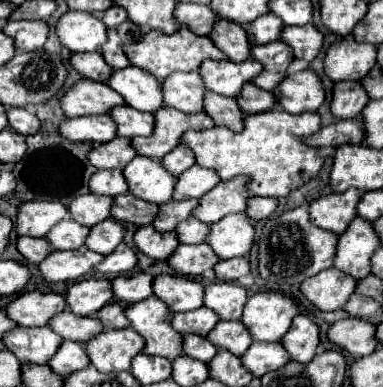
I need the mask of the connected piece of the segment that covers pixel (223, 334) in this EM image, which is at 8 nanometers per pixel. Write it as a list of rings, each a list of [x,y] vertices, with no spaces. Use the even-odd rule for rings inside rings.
[[[219,321],[215,325],[215,329],[207,335],[207,339],[213,345],[217,345],[221,349],[227,349],[227,351],[231,351],[233,355],[239,355],[239,357],[253,343],[247,327],[243,327],[243,321]]]

